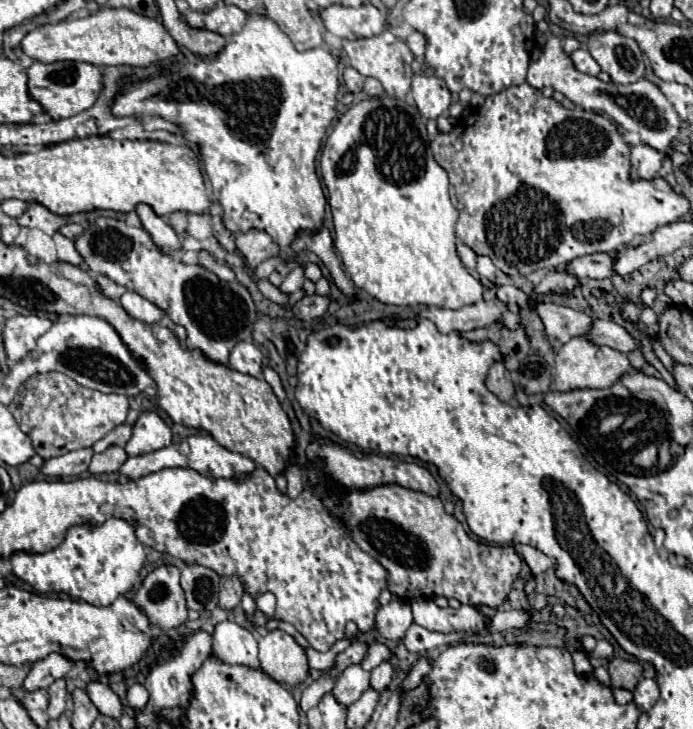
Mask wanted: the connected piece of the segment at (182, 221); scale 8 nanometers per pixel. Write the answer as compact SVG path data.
M172 213L166 221L168 221L168 225L170 225L180 237L186 235L186 215L184 215L184 213Z

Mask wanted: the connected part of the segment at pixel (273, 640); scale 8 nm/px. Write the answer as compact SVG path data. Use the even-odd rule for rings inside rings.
M268 631L258 641L262 671L280 685L300 685L308 677L306 649L284 631Z

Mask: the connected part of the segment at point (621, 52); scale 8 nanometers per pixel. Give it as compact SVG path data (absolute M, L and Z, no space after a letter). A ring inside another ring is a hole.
M608 31L590 35L586 47L594 61L610 75L612 83L616 85L636 83L646 73L644 53L634 39Z

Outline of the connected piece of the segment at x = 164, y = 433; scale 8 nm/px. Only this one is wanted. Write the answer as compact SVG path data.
M144 411L140 419L134 423L132 439L126 445L128 455L144 455L150 451L158 451L172 443L170 427L160 419L154 411Z

